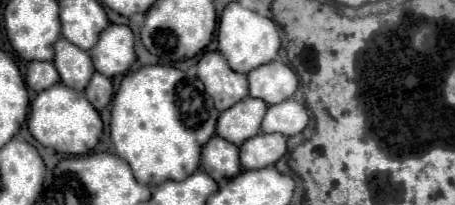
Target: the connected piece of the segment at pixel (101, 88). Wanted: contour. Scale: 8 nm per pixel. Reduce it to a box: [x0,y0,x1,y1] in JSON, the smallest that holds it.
[85,73,113,111]

